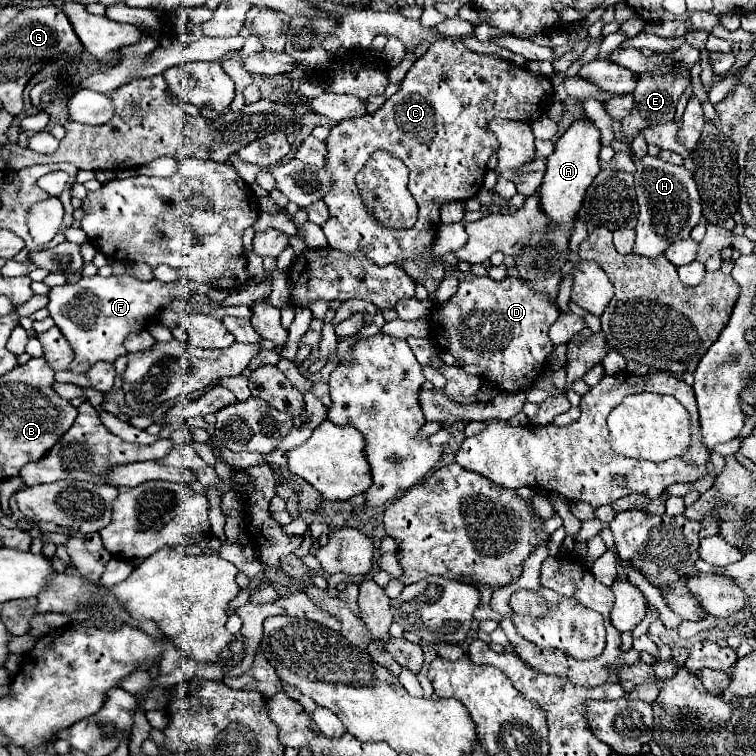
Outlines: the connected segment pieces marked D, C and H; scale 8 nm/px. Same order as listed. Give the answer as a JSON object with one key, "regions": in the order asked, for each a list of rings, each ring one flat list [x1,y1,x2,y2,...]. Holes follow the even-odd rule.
{"regions":[[[454,270,454,276,458,278,458,290,456,294,438,306,436,320,434,320,434,334,430,330,432,340,446,348,454,358,456,364,474,374,482,376,492,384,498,384,504,392,518,392,518,390,530,390,530,384,544,372,546,358,550,356,554,344,548,338,550,326,558,318,558,308,552,304,544,294,532,292,522,280,506,276,504,280,492,280,488,276,470,276,470,272]],[[444,38,440,42,434,42,434,46,430,46,428,52,422,58,418,58,416,64,408,70,400,90,394,96,390,96,380,110,352,120,342,120,330,128,330,136,326,138,326,170,332,176,332,188,322,198,330,212,330,218,322,224,330,248,350,254,364,252,378,266,400,264,404,262,404,258,420,256,426,248,430,248,435,238,435,233,428,233,428,226,438,226,440,206,450,200,470,200,472,196,476,196,476,188,483,185,486,162,498,150,498,142,494,134,490,134,488,122,492,118,534,122,546,114,550,104,552,82,546,76,534,74,526,68,518,68,492,54,476,54,462,44,462,38],[376,150,388,150,410,168,408,190,412,192,418,204,418,222,410,230,394,230,376,222,366,212,366,206,358,194,354,176,362,170,364,162]],[[646,156,636,160,636,202,640,206,638,224,636,224,636,240,632,252,638,256,654,258,662,254,672,242,690,238,690,230,698,224,702,216,702,202,698,194,698,186,694,182,694,174,684,166,674,166,658,156]]]}

